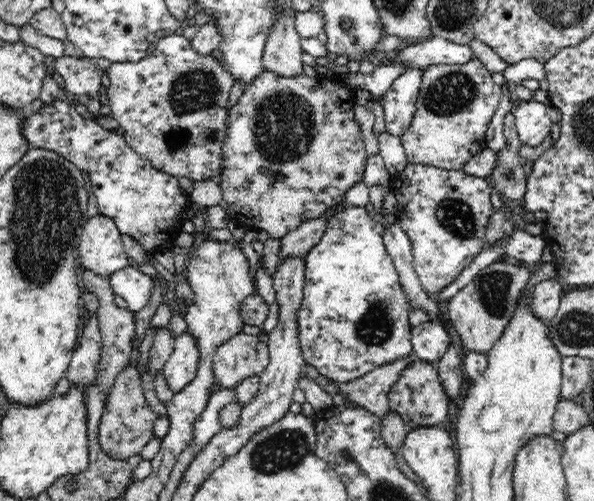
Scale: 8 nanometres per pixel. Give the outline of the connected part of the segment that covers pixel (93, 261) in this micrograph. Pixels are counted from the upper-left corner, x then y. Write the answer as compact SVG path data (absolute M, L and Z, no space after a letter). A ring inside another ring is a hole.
M99 212L85 217L76 241L76 253L82 266L102 276L132 266L122 236L110 216Z

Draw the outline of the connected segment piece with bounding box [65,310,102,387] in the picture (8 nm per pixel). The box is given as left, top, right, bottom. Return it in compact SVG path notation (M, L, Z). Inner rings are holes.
M98 311L91 313L85 323L79 335L78 348L73 352L70 366L65 374L71 384L84 387L94 380L102 348Z

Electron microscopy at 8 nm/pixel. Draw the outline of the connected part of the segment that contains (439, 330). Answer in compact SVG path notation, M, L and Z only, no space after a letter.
M430 320L411 328L413 352L418 359L437 361L450 345L448 330L440 320Z

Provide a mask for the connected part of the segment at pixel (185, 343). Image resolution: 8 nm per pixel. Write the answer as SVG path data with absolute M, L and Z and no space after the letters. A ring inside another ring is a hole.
M182 332L175 338L175 347L170 358L163 364L164 377L168 387L177 393L196 376L200 360L200 347L196 337Z

